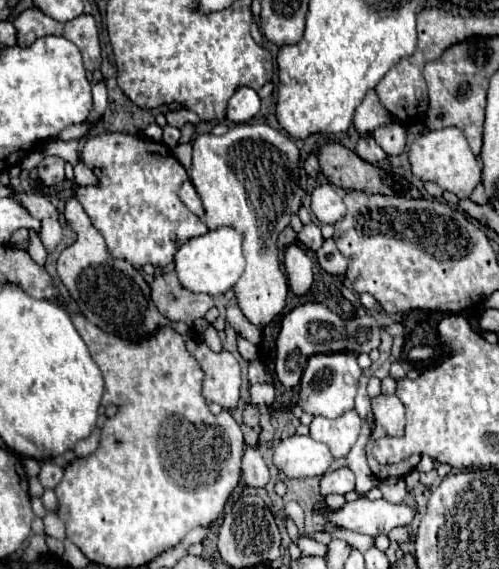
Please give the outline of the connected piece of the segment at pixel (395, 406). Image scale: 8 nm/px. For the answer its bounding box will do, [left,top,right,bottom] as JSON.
[371,394,405,440]

